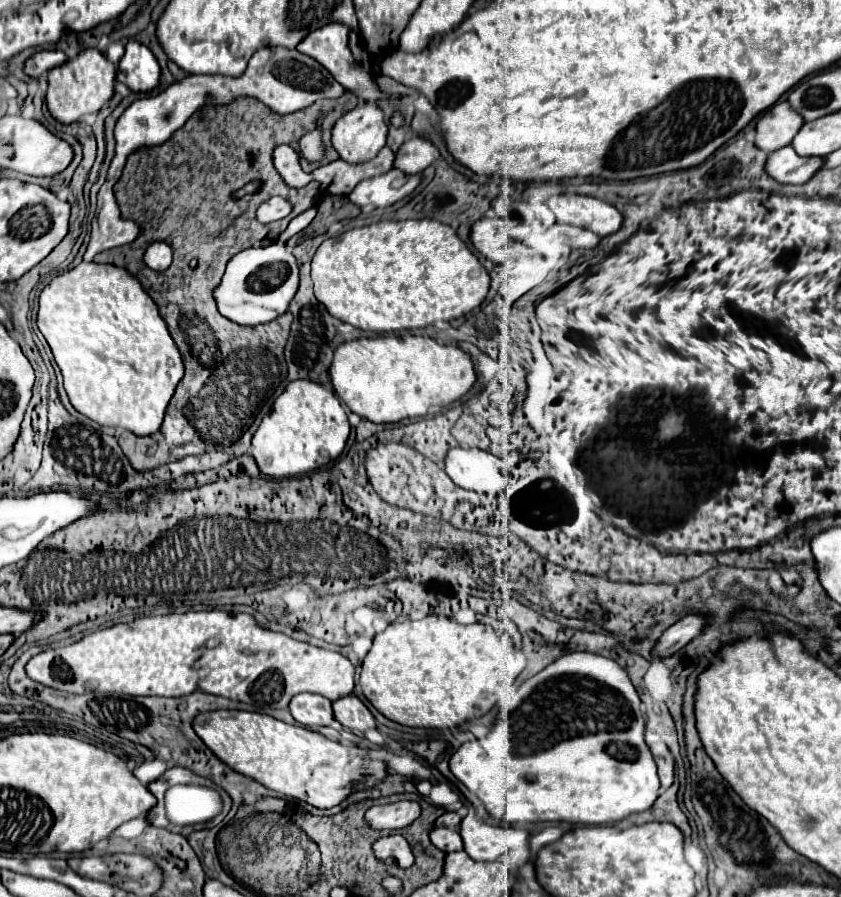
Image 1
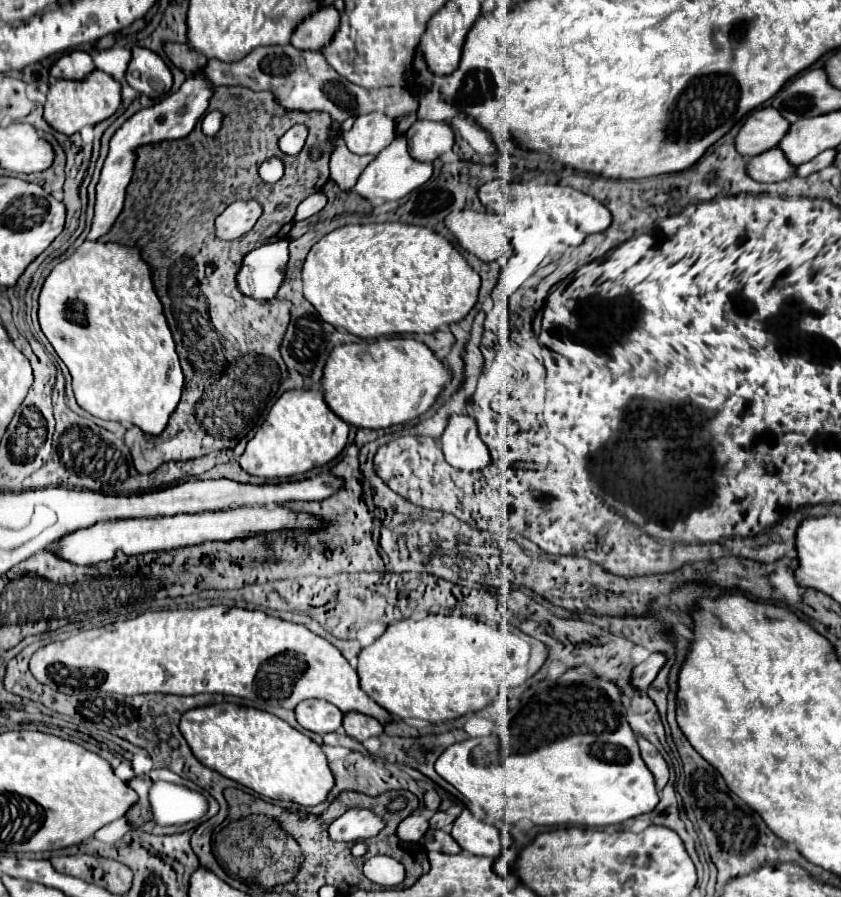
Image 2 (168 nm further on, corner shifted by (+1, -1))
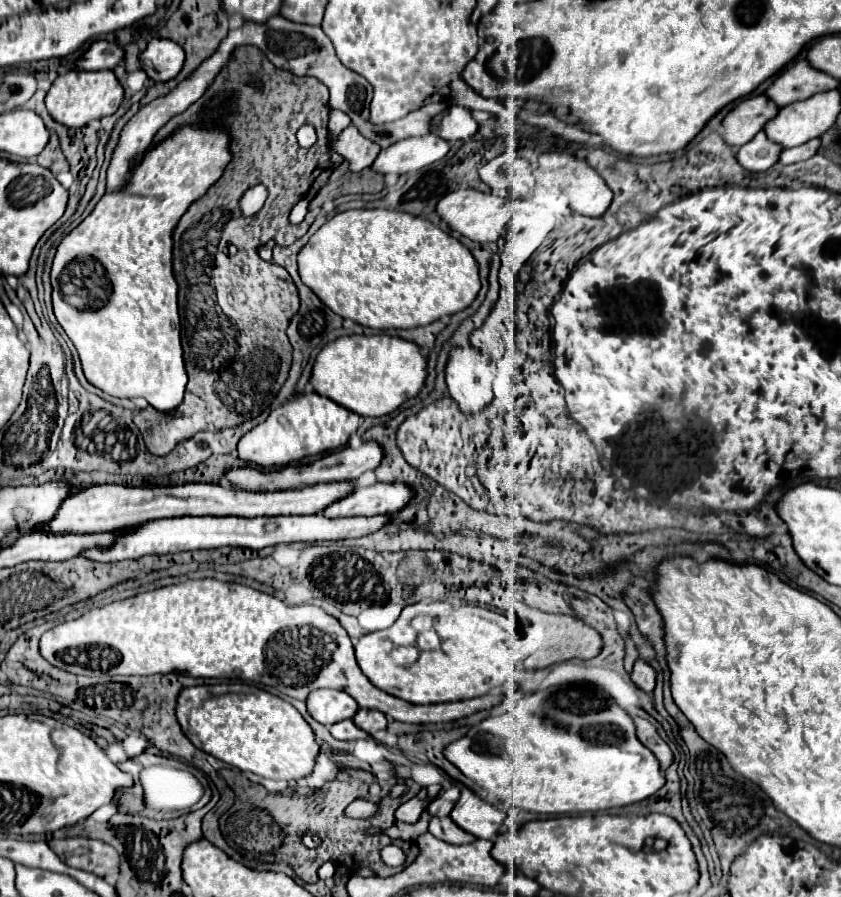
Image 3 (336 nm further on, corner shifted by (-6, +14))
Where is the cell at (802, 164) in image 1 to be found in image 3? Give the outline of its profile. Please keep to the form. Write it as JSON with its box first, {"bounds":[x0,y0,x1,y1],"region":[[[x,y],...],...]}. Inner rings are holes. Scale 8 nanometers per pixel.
{"bounds":[737,132,783,172],"region":[[[759,132],[753,138],[753,142],[747,142],[739,148],[737,160],[749,172],[765,172],[767,168],[779,162],[781,152],[783,152],[781,144],[771,142],[765,132]]]}

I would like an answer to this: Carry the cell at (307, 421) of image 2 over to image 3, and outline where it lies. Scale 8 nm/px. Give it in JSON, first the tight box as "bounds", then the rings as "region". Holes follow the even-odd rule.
{"bounds":[239,394,359,468],"region":[[[295,394],[283,406],[271,410],[269,418],[255,426],[239,440],[239,458],[253,462],[261,468],[287,466],[307,456],[319,456],[339,446],[345,446],[349,436],[359,428],[359,416],[337,402],[317,394]]]}

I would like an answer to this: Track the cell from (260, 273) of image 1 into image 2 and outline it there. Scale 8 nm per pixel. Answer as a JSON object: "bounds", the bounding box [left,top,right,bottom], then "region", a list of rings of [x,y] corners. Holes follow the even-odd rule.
{"bounds":[238,241,288,301],"region":[[[276,241],[250,251],[238,273],[238,287],[258,301],[272,299],[284,279],[288,263],[288,241]]]}

